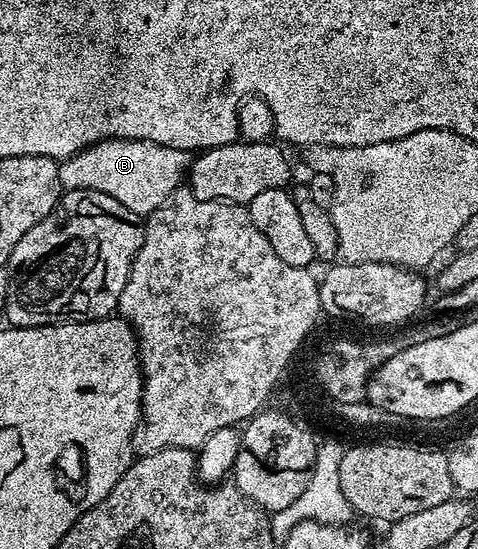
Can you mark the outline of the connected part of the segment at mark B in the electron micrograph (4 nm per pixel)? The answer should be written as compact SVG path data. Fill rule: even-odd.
M105 138L80 149L60 164L60 186L64 190L98 190L122 202L126 210L147 216L158 210L181 187L190 168L190 156L183 148L162 146L149 140Z

